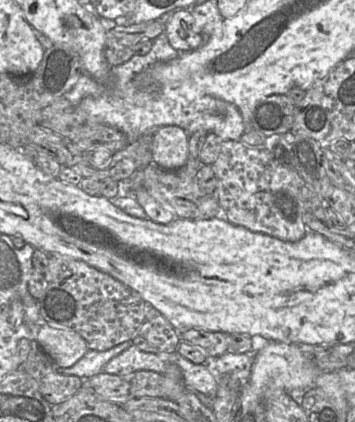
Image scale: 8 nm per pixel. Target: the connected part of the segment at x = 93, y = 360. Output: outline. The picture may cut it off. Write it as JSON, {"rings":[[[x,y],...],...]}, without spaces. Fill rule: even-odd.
{"rings":[[[125,341],[105,351],[89,349],[74,365],[70,367],[57,367],[57,370],[66,375],[79,376],[84,381],[84,379],[102,372],[104,366],[113,357],[120,354],[132,344],[132,341]]]}

